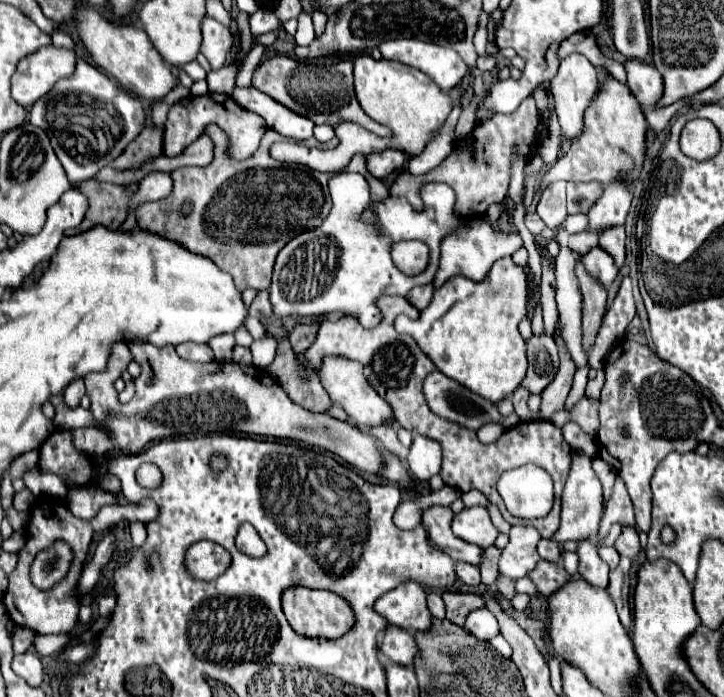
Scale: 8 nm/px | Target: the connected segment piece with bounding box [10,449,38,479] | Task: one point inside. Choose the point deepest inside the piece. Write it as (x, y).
(30, 458)

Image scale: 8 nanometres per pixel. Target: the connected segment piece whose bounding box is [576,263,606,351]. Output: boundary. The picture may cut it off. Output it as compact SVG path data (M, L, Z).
M576 263L576 275L580 279L580 289L582 289L582 331L584 331L584 349L588 351L594 345L594 339L598 335L602 315L606 311L606 289L602 289L600 283L594 283L590 275L586 275L586 267L582 263Z

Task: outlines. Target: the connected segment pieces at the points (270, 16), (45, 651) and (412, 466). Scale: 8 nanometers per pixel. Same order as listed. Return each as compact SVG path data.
M262 7L250 17L252 35L262 35L262 33L274 31L274 29L278 29L278 27L280 27L278 17L276 17L272 11L262 11Z
M36 635L34 637L34 651L40 657L52 657L62 651L70 641L70 635Z
M414 435L414 443L410 447L406 463L410 473L418 481L428 481L432 475L440 471L440 463L442 463L440 445L428 437Z

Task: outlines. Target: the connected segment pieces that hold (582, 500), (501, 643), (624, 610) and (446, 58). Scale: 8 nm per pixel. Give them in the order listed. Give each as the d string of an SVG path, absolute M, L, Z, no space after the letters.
M574 449L570 475L568 475L568 481L562 493L562 523L552 539L558 539L558 543L564 543L568 539L580 541L580 539L596 537L600 517L602 517L602 505L604 505L602 487L600 487L596 473L592 471L592 459L582 449Z
M496 635L494 639L490 639L490 645L492 645L502 657L510 657L510 655L512 655L512 649L510 649L510 645L506 643L506 639L504 639L502 635Z
M622 557L620 565L610 571L608 593L612 595L620 621L626 631L632 631L632 613L630 613L630 559Z
M396 39L378 45L384 59L412 65L426 73L442 91L452 89L466 75L466 63L452 49L420 43L416 39Z

